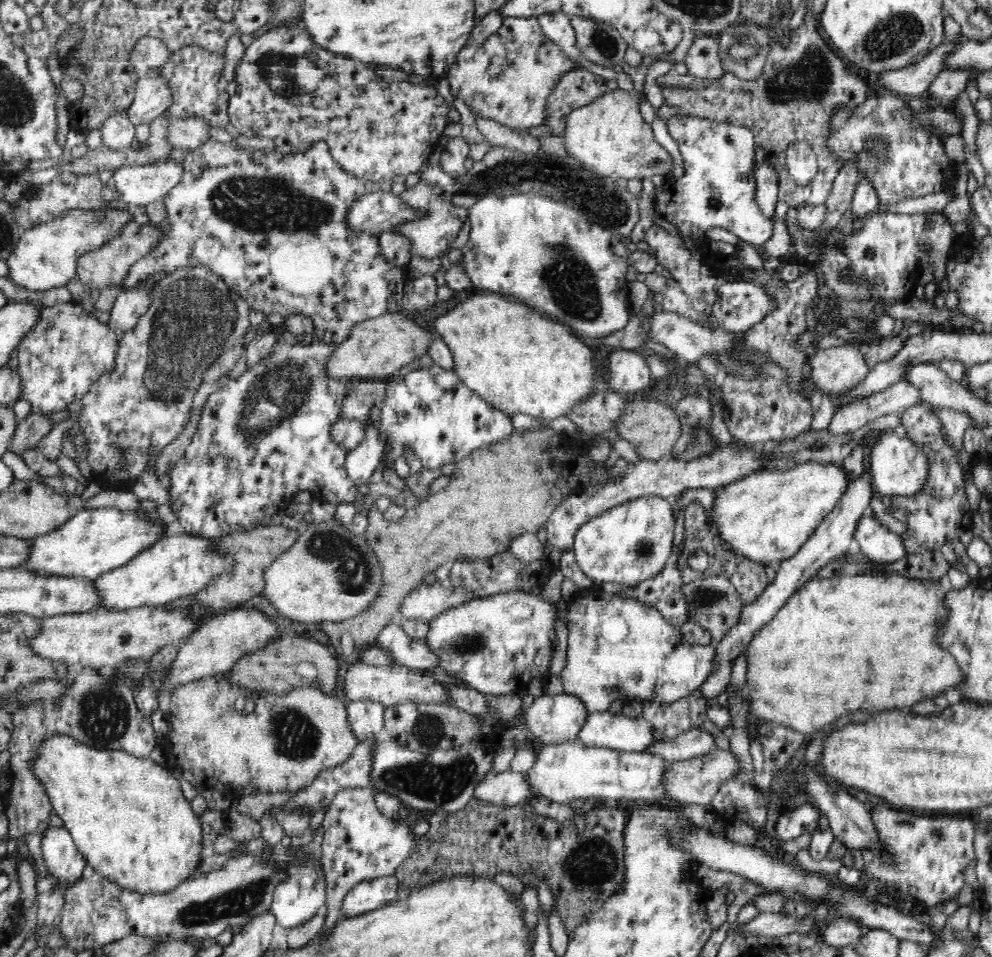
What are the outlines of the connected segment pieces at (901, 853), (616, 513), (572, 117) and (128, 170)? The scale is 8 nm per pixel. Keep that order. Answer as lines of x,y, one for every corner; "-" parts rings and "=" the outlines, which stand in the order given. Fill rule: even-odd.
885,803
869,806
881,841
896,858
896,868
886,866
874,852
862,849
864,866
870,877
892,882
902,892
910,892
928,906
954,900
964,884
964,870
976,858
975,822
966,818
931,818
925,814
913,814
891,809
=
642,496
620,503
580,524
572,548
574,558
597,584
610,582
635,587
664,568
673,548
674,523
671,499
=
617,87
604,92
601,97
594,99
586,106
574,108
570,114
564,116
562,143
567,152
567,159
580,162
581,166
600,177
609,178
612,174
618,178
628,178
628,180
652,178
656,175
669,177
673,170
673,160
668,151
654,138
651,125
642,118
640,103
641,98
637,90
625,91
=
166,160
152,164
126,165
113,171
112,177
122,202
129,206
146,206
163,201
168,191
180,182
182,164

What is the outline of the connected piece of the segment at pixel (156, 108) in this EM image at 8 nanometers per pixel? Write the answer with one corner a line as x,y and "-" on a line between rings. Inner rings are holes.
154,75
142,76
137,80
134,98
126,110
126,115
134,126
144,122
149,123
162,115
162,112
170,106
170,102
172,95
164,79

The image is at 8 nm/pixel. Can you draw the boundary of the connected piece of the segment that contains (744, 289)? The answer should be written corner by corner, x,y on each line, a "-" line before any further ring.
721,281
712,312
718,328
736,334
758,324
770,310
770,295
758,283

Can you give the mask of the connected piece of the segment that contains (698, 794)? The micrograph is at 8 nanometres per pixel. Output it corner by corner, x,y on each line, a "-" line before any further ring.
713,749
708,755
670,762
662,772
660,781
664,787
664,797
678,803
710,804
719,786
739,772
741,772
740,765
729,749

